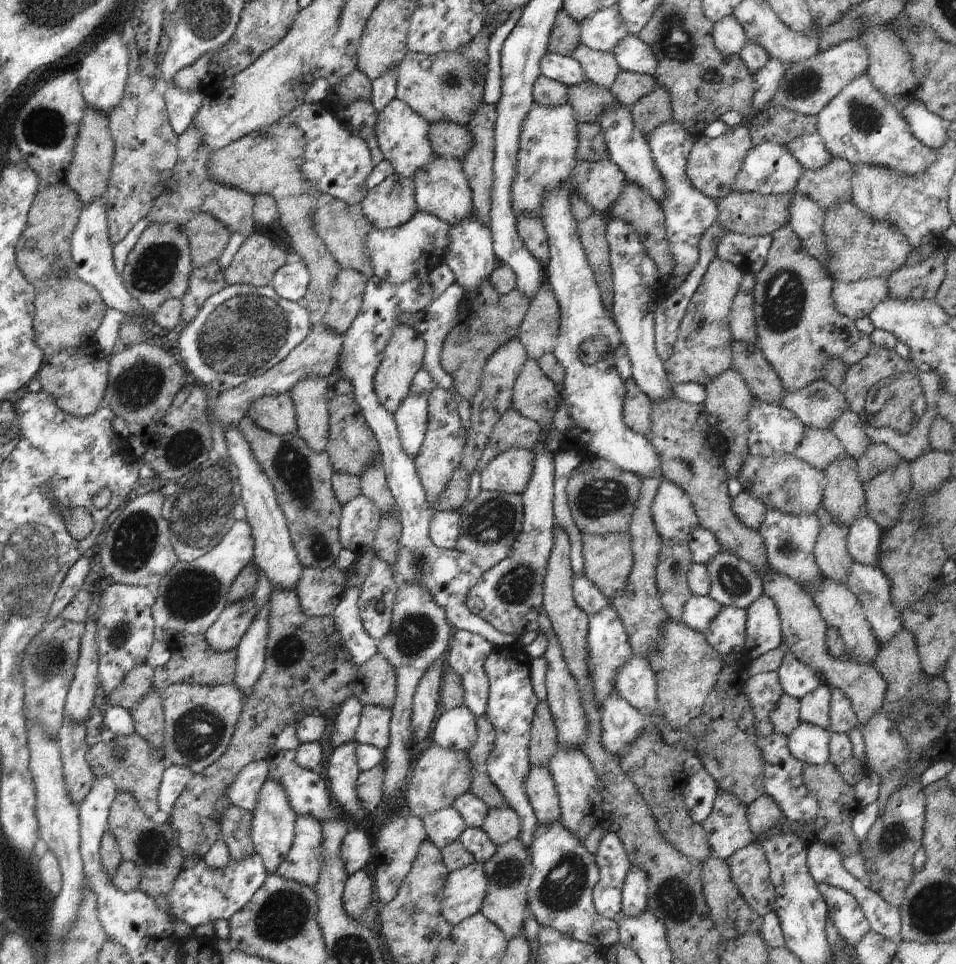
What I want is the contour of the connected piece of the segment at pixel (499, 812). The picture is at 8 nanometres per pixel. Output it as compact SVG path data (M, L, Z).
M502 805L488 809L481 827L486 831L490 840L499 846L516 839L520 825L514 810Z

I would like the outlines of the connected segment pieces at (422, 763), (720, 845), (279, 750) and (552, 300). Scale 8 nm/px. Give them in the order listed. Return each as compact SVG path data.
M433 744L413 762L410 782L406 790L405 810L421 820L423 816L452 807L456 798L469 790L469 772L473 766L465 752L445 749Z
M718 788L710 814L701 822L714 854L725 861L737 850L754 842L753 832L748 820L748 806L737 796Z
M294 724L284 727L284 730L281 730L276 737L271 753L266 758L269 774L277 780L277 783L281 784L281 787L285 788L290 806L294 809L296 816L310 815L323 823L334 816L334 810L330 806L328 782L319 770L305 769L295 761L295 750L298 746L300 746L300 742L296 736Z
M542 283L540 290L530 299L529 309L516 336L524 346L528 358L537 361L545 354L553 352L559 335L560 313L560 307L551 287L547 283Z

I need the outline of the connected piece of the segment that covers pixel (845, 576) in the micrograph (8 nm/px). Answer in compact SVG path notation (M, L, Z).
M823 506L815 514L821 526L821 533L814 549L817 565L826 579L846 587L854 562L847 549L849 530L837 525Z

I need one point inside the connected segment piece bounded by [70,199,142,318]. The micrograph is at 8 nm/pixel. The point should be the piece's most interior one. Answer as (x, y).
(90, 247)

